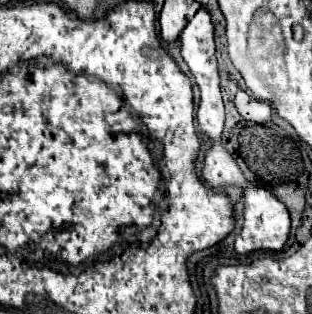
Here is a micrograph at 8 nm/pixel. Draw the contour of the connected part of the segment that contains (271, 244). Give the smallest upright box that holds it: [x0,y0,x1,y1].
[236,187,290,253]

